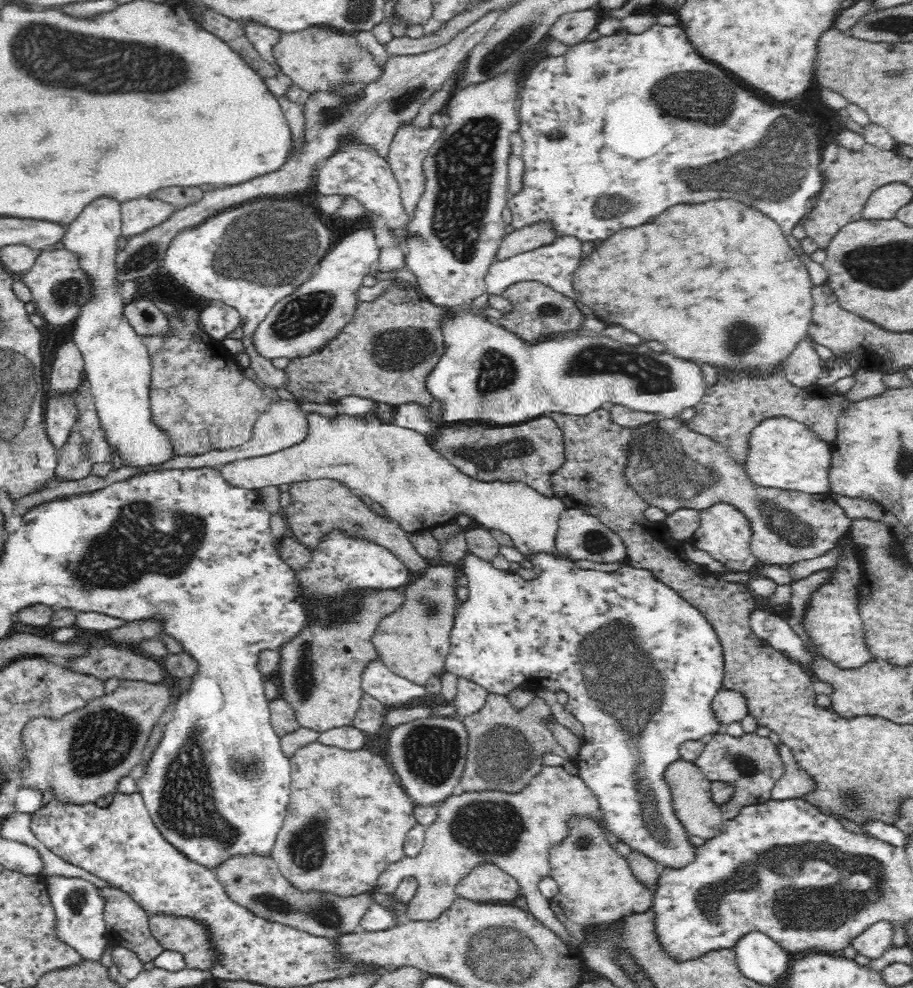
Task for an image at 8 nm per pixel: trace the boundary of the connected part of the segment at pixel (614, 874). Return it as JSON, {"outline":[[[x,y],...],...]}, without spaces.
{"outline":[[[582,813],[581,815],[568,815],[565,817],[565,833],[564,836],[556,842],[556,844],[550,844],[550,848],[548,850],[548,865],[549,865],[549,878],[556,883],[558,887],[558,892],[556,896],[552,898],[551,906],[556,914],[556,917],[580,939],[580,928],[585,925],[591,925],[594,923],[602,923],[602,922],[612,922],[614,920],[620,920],[620,918],[624,918],[624,916],[630,916],[634,914],[646,913],[651,910],[651,904],[653,899],[653,890],[651,886],[648,886],[643,881],[640,881],[638,877],[635,876],[635,873],[632,870],[631,865],[628,863],[628,860],[622,856],[622,854],[618,854],[617,848],[614,848],[612,844],[610,844],[610,840],[606,838],[604,835],[603,825],[600,820],[592,815],[592,813]]]}

